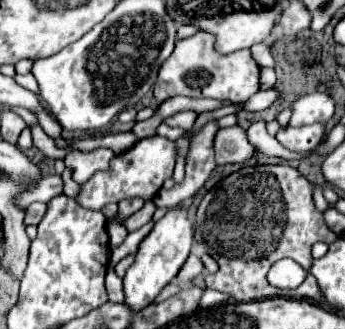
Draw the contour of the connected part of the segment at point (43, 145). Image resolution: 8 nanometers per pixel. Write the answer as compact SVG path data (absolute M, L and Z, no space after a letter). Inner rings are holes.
M29 126L31 128L31 134L33 134L33 144L49 158L63 158L65 156L65 150L59 150L53 142L53 138L49 138L41 126Z

